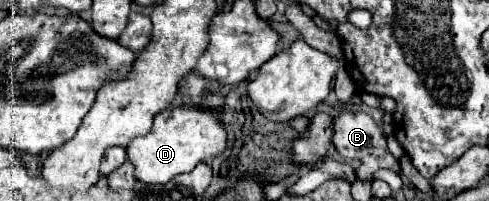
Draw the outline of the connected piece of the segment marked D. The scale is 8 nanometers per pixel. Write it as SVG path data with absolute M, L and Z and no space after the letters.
M167 108L153 120L151 130L145 136L137 136L127 144L127 160L135 166L135 180L141 184L165 184L173 176L191 172L199 162L209 156L217 156L225 150L227 132L219 122L219 116L197 112L197 108Z

